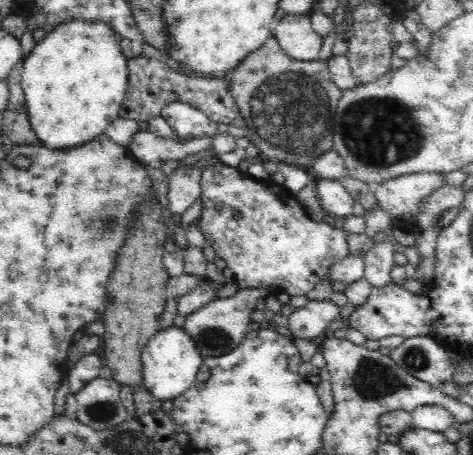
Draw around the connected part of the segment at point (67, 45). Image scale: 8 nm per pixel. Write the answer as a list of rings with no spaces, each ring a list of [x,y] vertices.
[[[81,18],[64,20],[36,41],[22,61],[21,85],[26,97],[30,124],[46,148],[72,148],[90,142],[119,117],[119,110],[127,93],[128,58],[122,52],[117,32],[109,24],[101,20],[88,22]]]

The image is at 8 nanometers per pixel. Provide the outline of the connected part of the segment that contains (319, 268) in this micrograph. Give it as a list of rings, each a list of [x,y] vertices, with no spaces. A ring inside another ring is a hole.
[[[223,162],[203,168],[201,198],[203,210],[202,218],[198,218],[198,226],[205,240],[212,243],[217,256],[225,260],[227,268],[234,273],[239,289],[264,288],[271,293],[287,292],[290,298],[298,298],[314,289],[326,278],[332,265],[349,254],[346,231],[341,226],[332,227],[328,223],[310,219],[297,197],[283,185],[256,180]]]

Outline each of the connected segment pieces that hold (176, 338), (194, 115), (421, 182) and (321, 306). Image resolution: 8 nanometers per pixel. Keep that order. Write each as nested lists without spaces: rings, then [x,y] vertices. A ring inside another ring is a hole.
[[[175,326],[162,329],[142,350],[143,386],[152,393],[152,396],[162,401],[176,398],[187,388],[196,384],[196,374],[203,360],[202,354],[196,349],[196,344],[186,330]]]
[[[170,102],[159,115],[171,126],[173,136],[178,140],[187,141],[206,135],[212,137],[217,133],[217,123],[188,103]]]
[[[417,172],[385,180],[373,187],[373,191],[377,204],[390,215],[390,226],[408,229],[418,236],[421,202],[444,184],[445,175]]]
[[[311,300],[304,306],[294,310],[289,316],[288,328],[295,339],[306,339],[320,336],[326,328],[340,317],[341,308],[331,300]]]

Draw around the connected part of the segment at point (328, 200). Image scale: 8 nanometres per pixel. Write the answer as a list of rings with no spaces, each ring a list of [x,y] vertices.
[[[318,179],[315,180],[318,198],[325,211],[332,212],[336,216],[347,217],[352,215],[354,198],[346,190],[346,187],[338,180]]]

